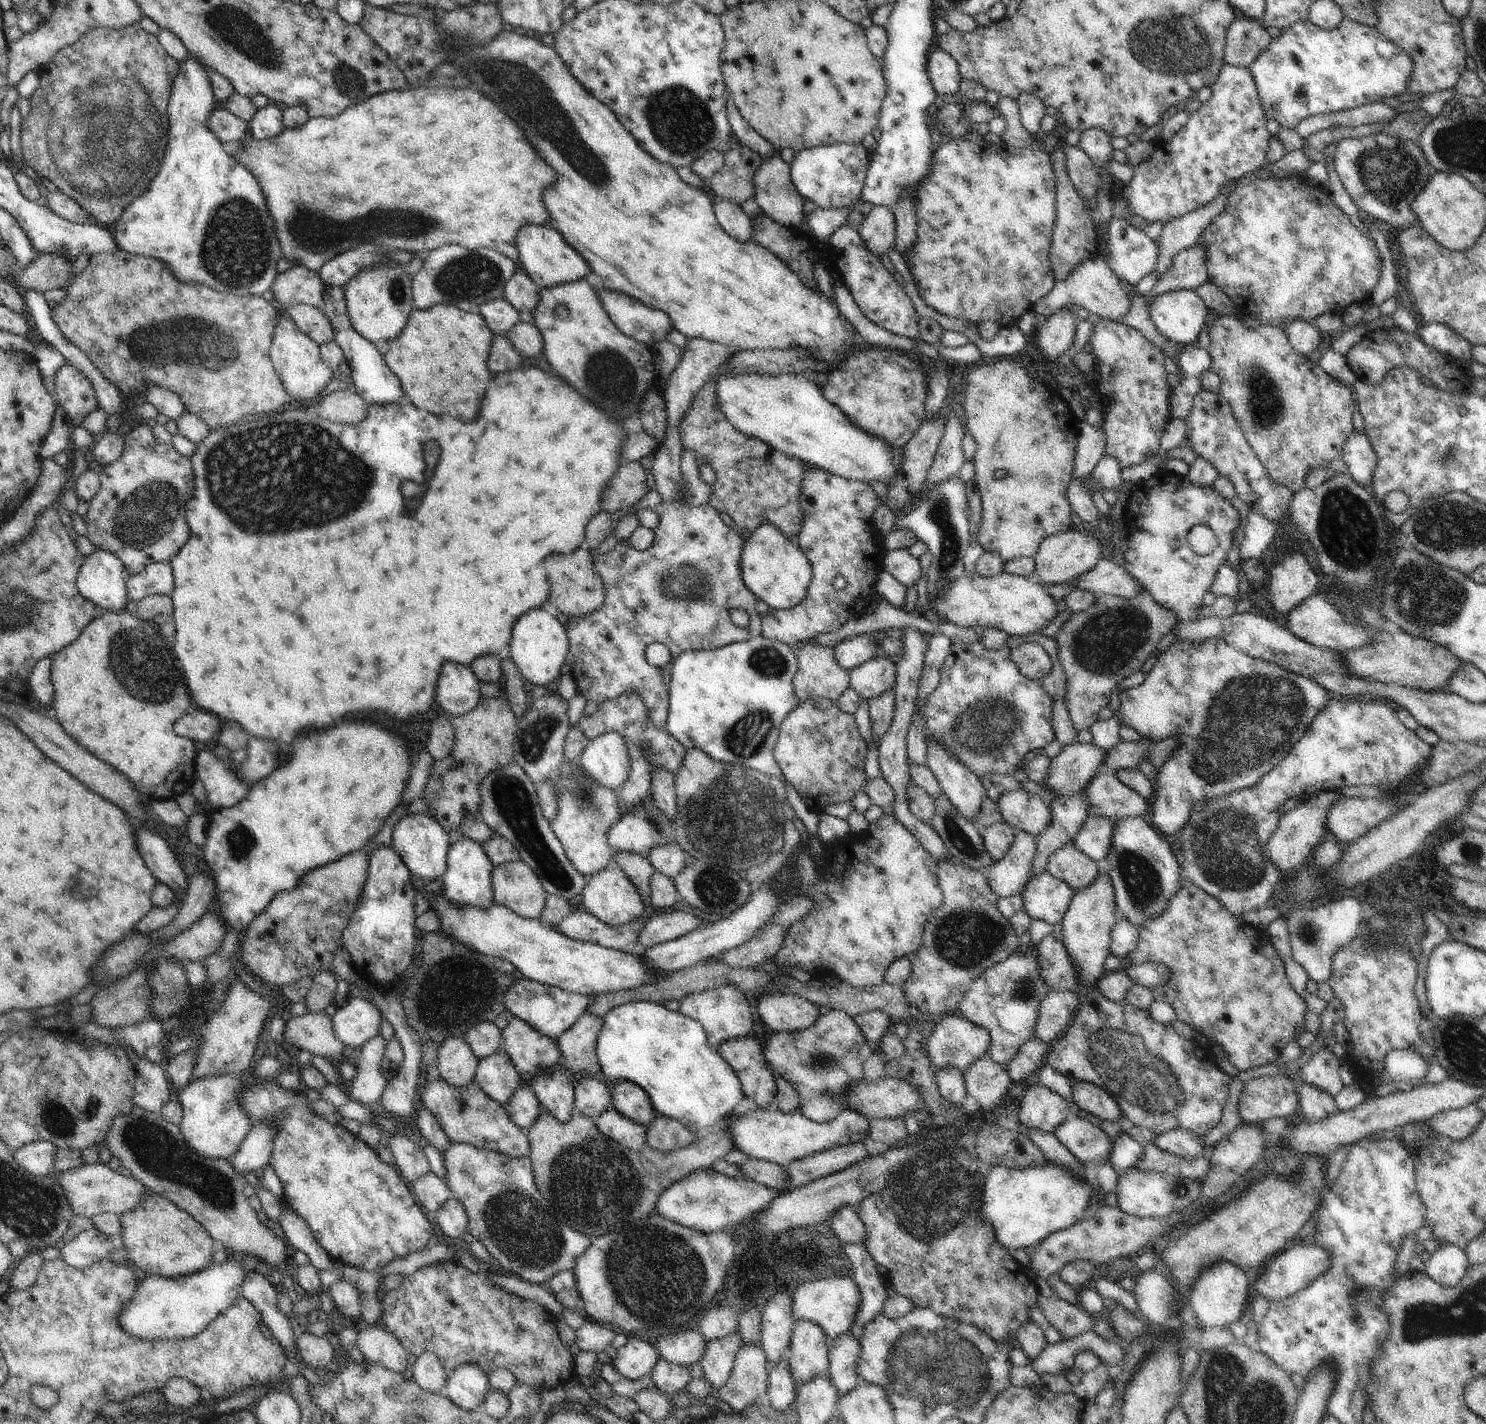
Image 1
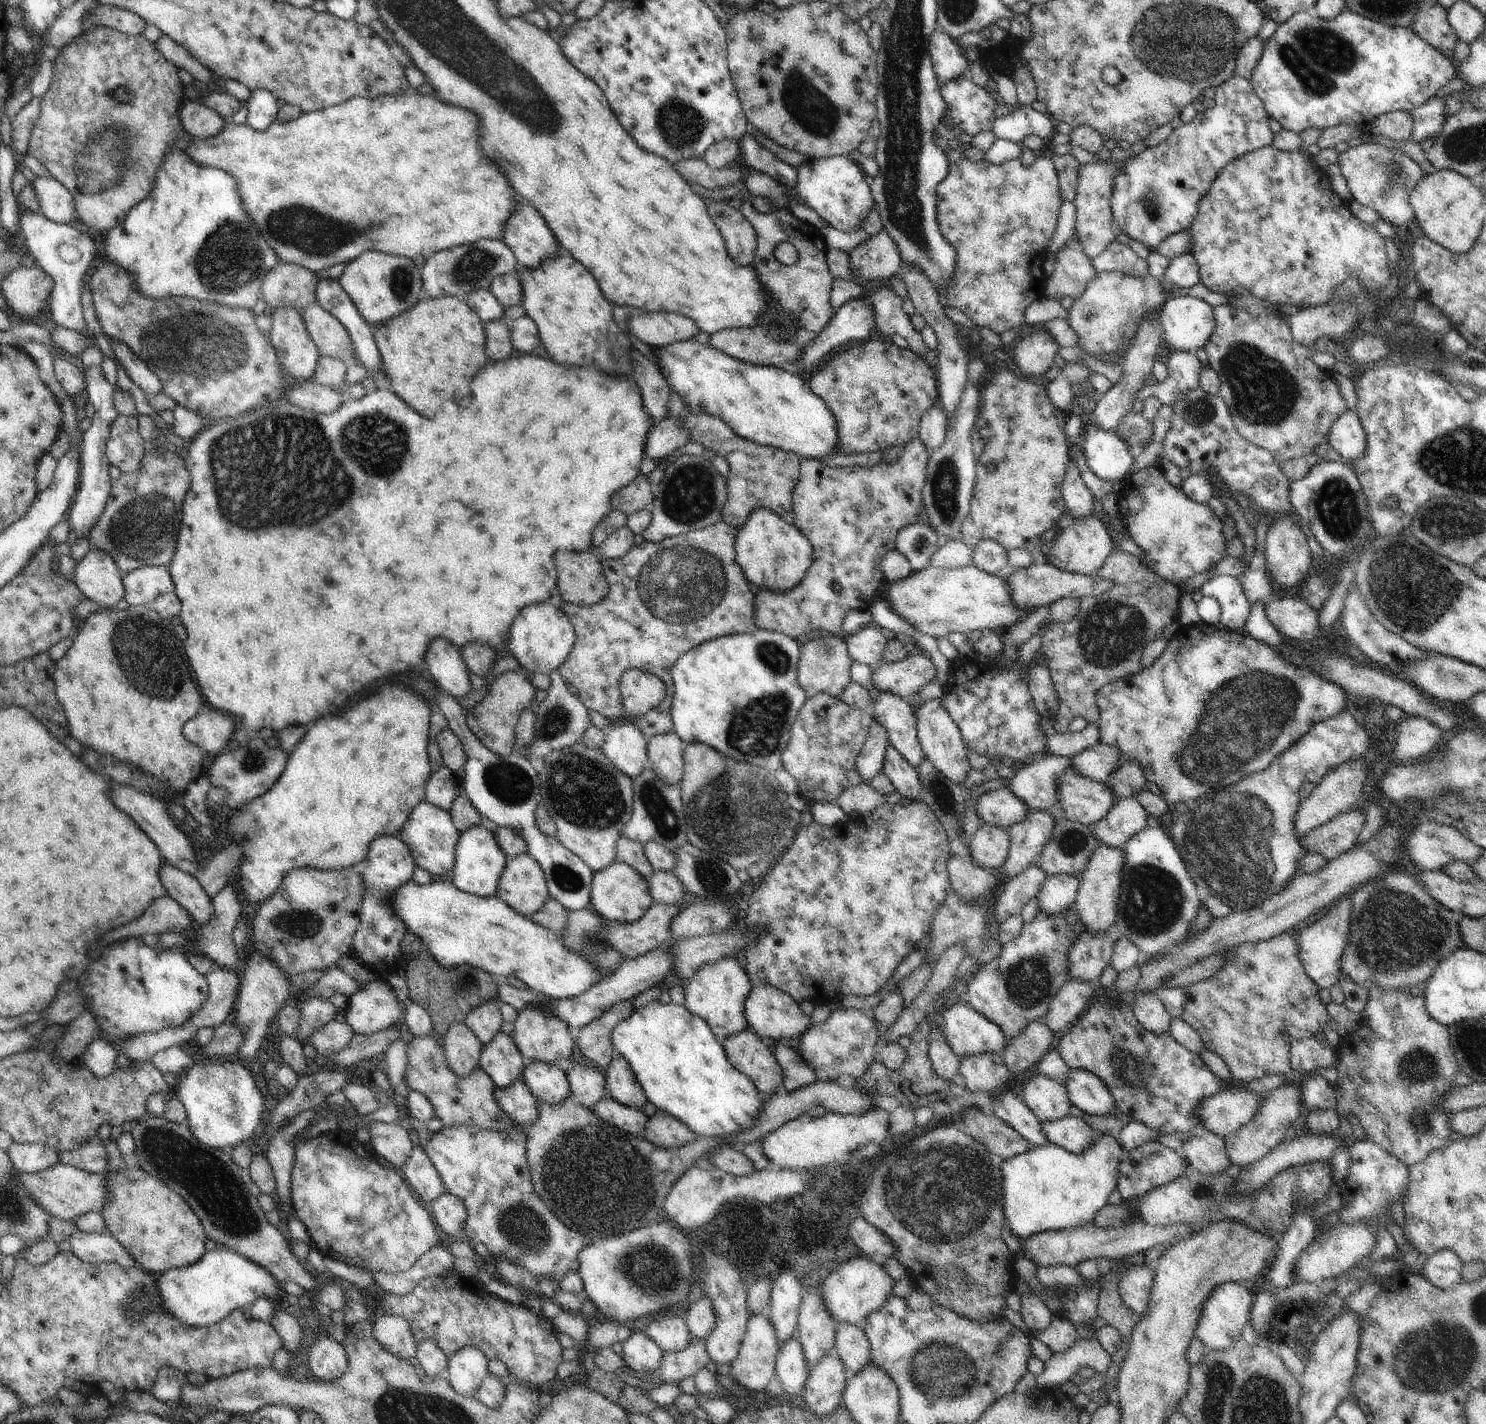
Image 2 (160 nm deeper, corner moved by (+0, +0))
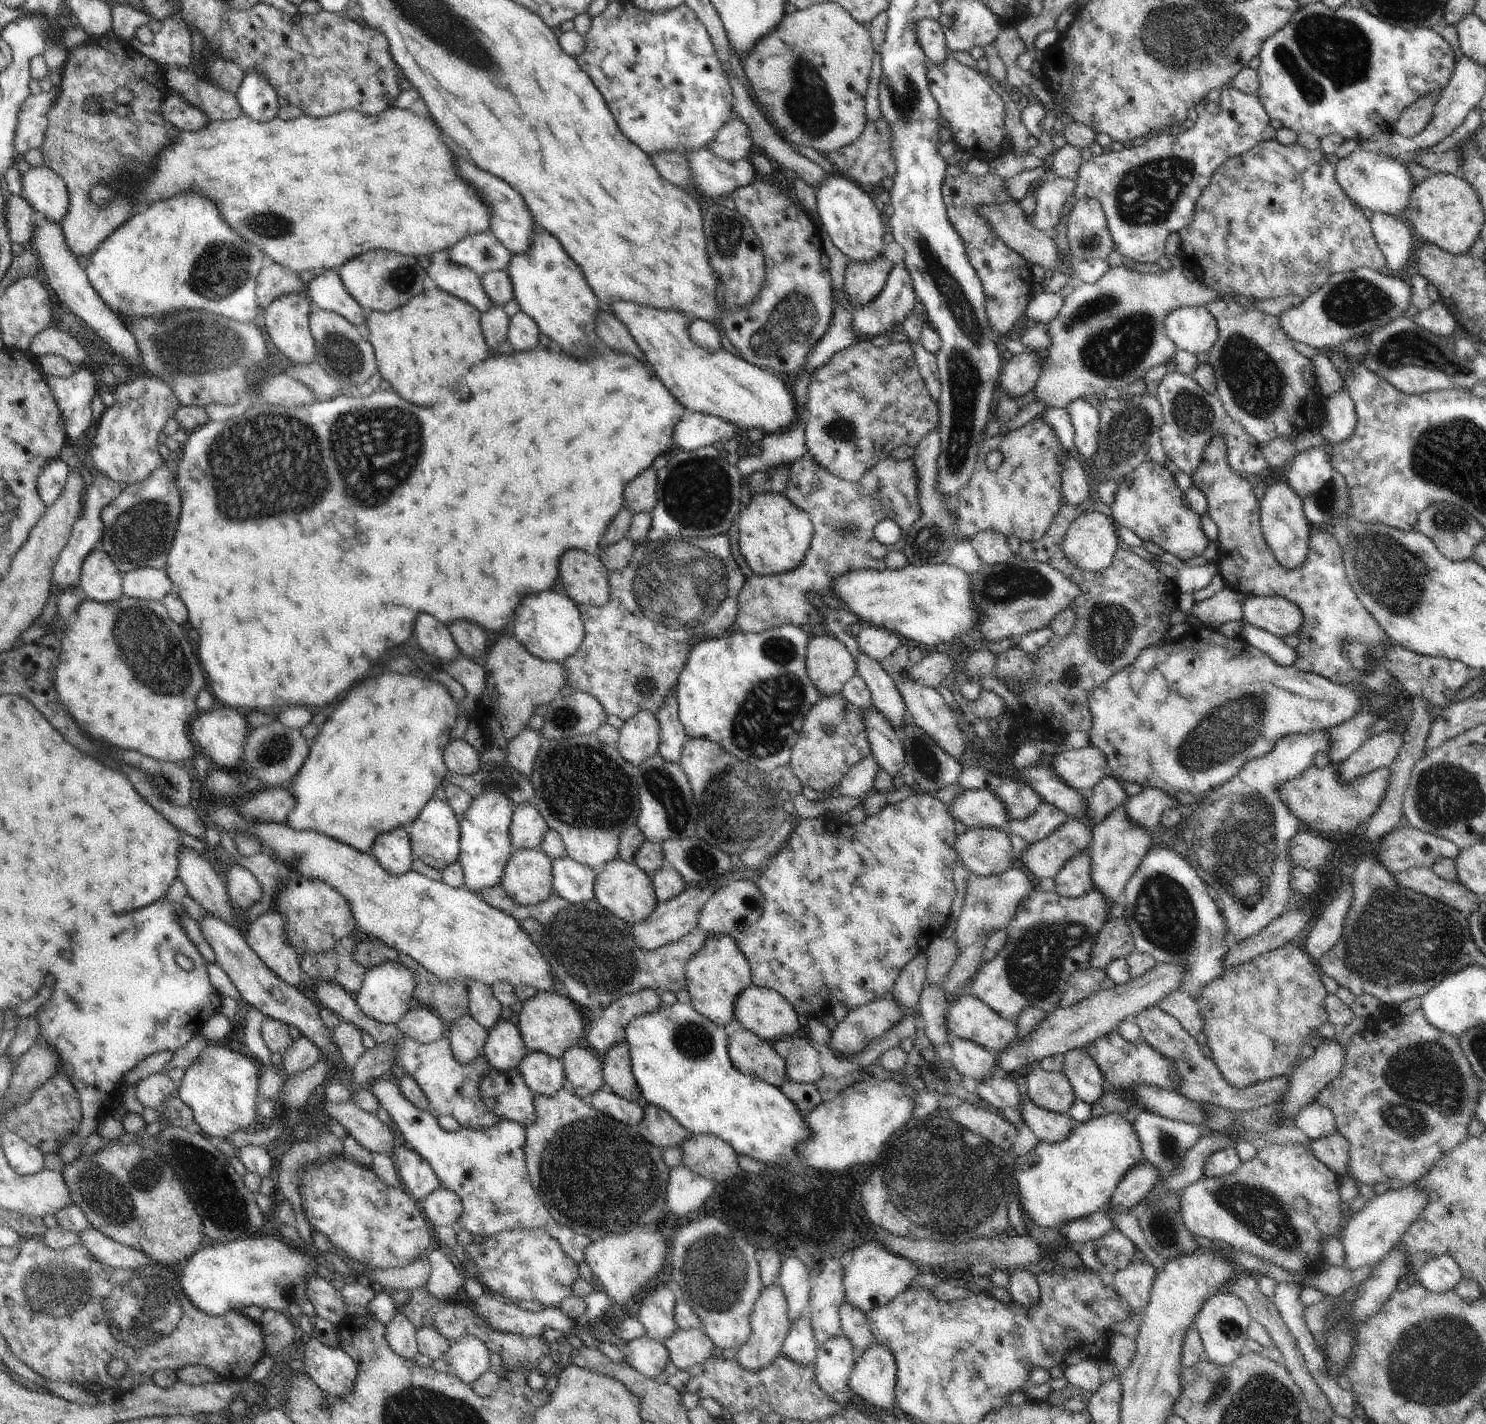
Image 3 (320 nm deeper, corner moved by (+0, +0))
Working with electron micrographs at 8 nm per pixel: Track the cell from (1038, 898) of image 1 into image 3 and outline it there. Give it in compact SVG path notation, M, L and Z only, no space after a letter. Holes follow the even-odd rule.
M1082 851L1068 859L1068 862L1060 869L1055 876L1058 895L1065 897L1083 897L1095 888L1091 879L1092 859L1088 851Z

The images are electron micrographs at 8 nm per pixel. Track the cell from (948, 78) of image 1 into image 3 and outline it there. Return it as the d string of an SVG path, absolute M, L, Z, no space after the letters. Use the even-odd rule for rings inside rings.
M936 19L917 20L913 29L929 66L942 64L951 56L942 25Z

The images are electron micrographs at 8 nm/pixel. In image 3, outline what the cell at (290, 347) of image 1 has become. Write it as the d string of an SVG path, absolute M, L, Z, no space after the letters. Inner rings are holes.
M299 292L279 296L265 308L264 324L273 344L293 363L308 364L316 358L315 340L309 327L309 316L314 308L309 295Z

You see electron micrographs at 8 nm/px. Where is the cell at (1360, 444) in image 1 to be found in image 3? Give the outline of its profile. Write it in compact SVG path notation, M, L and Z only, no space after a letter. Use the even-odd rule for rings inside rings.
M1344 382L1344 388L1340 389L1338 392L1335 392L1329 398L1324 410L1325 412L1323 415L1323 420L1320 423L1320 431L1323 434L1323 437L1326 438L1326 440L1329 440L1332 444L1341 443L1342 440L1348 438L1352 434L1352 431L1354 430L1354 427L1356 426L1357 423L1357 416L1355 413L1355 402L1351 399L1350 394L1348 394L1345 382Z

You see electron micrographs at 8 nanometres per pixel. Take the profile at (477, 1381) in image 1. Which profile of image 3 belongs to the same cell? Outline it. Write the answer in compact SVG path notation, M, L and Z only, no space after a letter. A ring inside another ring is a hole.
M463 1336L459 1341L452 1342L443 1360L451 1371L462 1382L472 1384L481 1374L493 1368L490 1365L490 1354L486 1343L477 1336Z

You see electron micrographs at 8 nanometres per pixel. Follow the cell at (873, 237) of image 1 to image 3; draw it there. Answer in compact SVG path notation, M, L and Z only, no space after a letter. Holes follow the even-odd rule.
M885 254L867 263L850 261L845 272L843 291L852 310L869 305L882 292L892 265Z

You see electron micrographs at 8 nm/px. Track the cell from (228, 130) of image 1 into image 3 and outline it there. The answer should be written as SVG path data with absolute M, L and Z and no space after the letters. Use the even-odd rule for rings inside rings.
M166 92L159 108L161 115L170 121L180 131L200 130L209 123L209 118L198 107L192 106L188 101Z

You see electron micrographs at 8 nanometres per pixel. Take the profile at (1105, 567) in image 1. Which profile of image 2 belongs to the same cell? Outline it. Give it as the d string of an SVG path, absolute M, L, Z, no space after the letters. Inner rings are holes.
M1048 561L1040 564L1034 562L1028 568L1019 568L1007 577L1002 578L1002 580L1008 585L1011 599L1021 609L1022 613L1034 612L1042 606L1048 608L1053 602L1064 597L1072 597L1077 601L1081 601L1084 597L1098 596L1106 592L1114 582L1105 576L1096 576L1096 574L1086 576L1063 571Z

